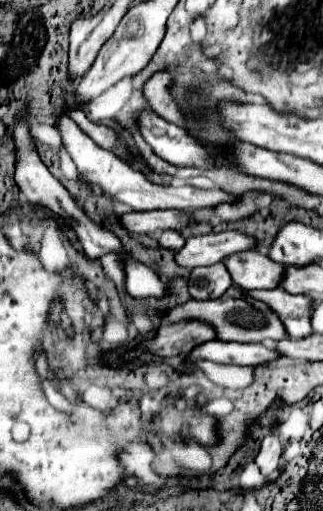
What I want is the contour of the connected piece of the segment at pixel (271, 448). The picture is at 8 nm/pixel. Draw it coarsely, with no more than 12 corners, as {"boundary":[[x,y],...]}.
{"boundary":[[279,424],[263,438],[255,462],[263,476],[277,472],[283,444]]}

